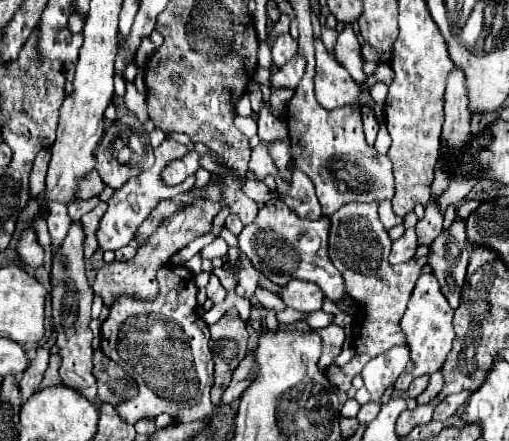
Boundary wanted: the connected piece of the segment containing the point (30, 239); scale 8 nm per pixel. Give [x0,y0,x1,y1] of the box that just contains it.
[17,228,43,268]

